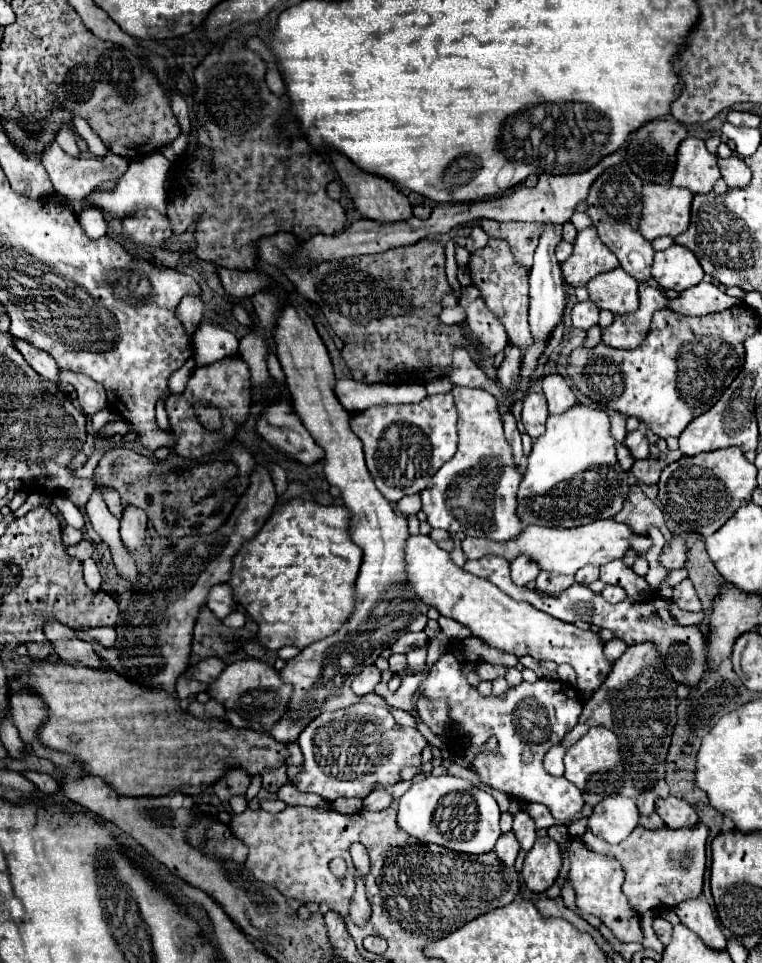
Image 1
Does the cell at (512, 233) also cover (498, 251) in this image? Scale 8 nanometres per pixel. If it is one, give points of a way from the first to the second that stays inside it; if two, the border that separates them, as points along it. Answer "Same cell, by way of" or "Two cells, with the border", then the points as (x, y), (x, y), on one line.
Two cells, with the border (490, 239), (506, 241), (519, 267), (529, 271)

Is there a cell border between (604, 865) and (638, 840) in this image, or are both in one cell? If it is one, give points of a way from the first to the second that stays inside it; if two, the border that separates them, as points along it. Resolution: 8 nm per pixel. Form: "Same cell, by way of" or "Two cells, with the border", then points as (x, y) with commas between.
Two cells, with the border (582, 838), (586, 848), (600, 854), (613, 855), (614, 858), (617, 858), (622, 863), (625, 872), (622, 890), (628, 897), (630, 906), (641, 915)

